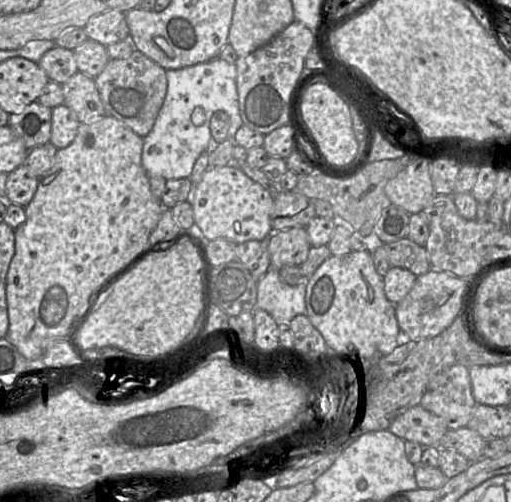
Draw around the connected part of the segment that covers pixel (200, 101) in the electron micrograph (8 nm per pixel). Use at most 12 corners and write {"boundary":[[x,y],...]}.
{"boundary":[[235,63],[166,70],[143,137],[149,177],[189,178],[212,147],[210,120],[243,125]]}

